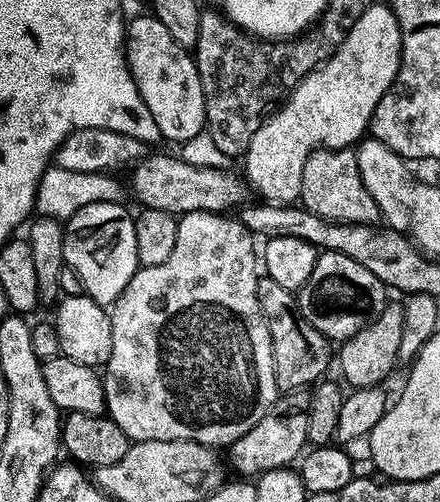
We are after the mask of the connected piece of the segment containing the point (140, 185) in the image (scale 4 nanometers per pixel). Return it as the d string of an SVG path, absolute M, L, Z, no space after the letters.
M153 155L134 169L133 195L142 203L142 208L162 211L174 217L196 211L229 213L233 206L236 208L246 202L247 183L240 174L237 175L221 167L196 167L169 155Z

